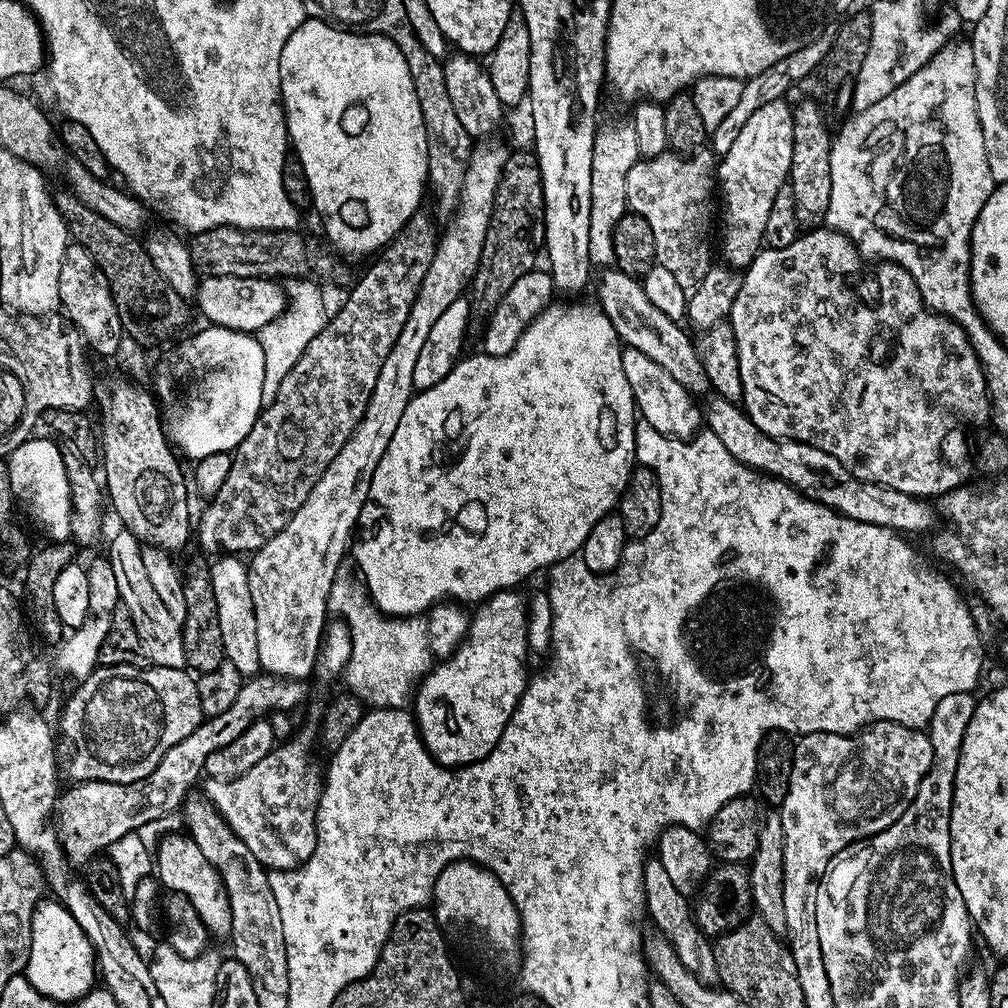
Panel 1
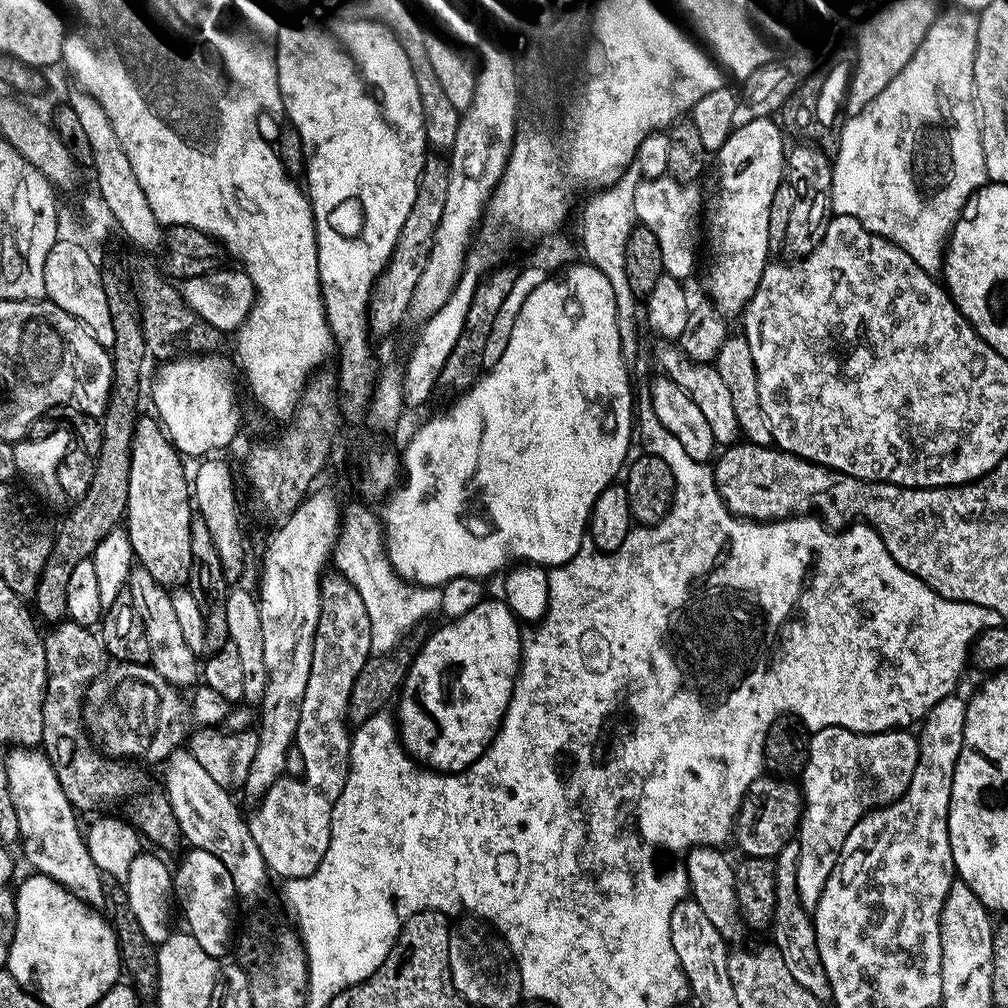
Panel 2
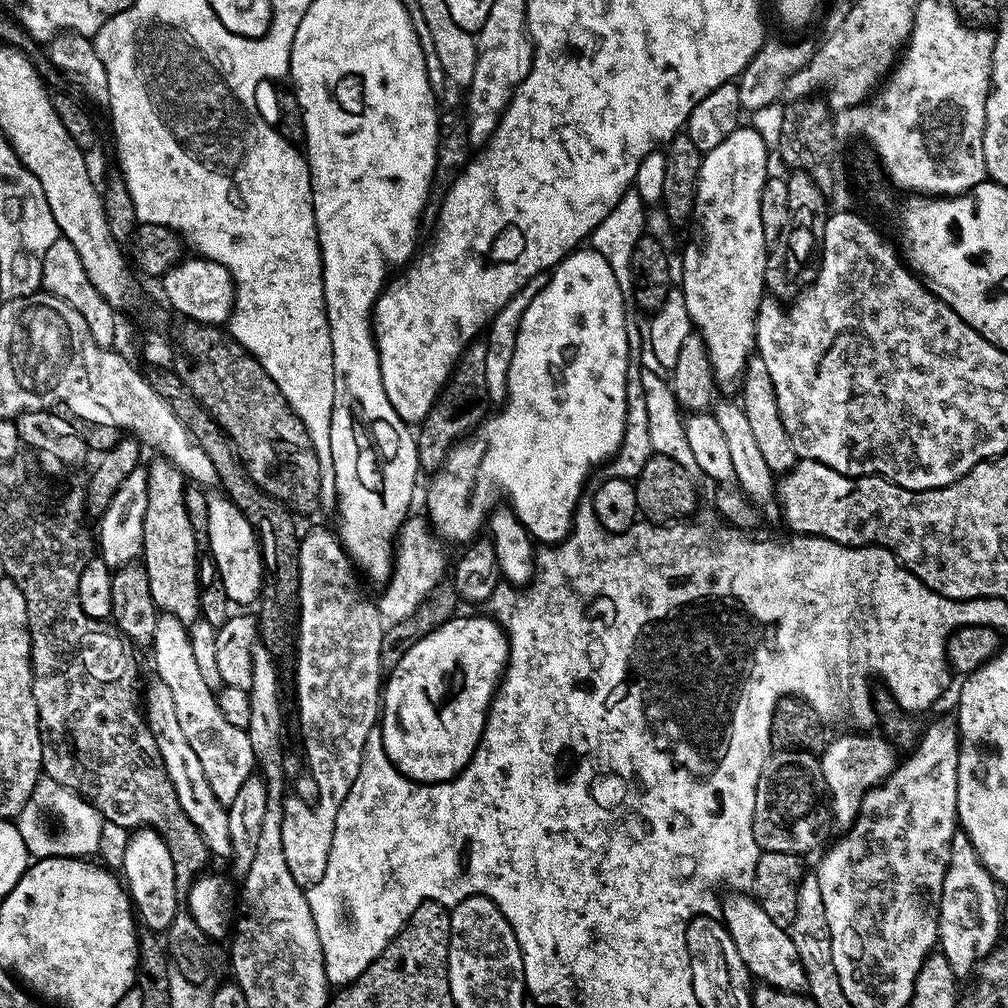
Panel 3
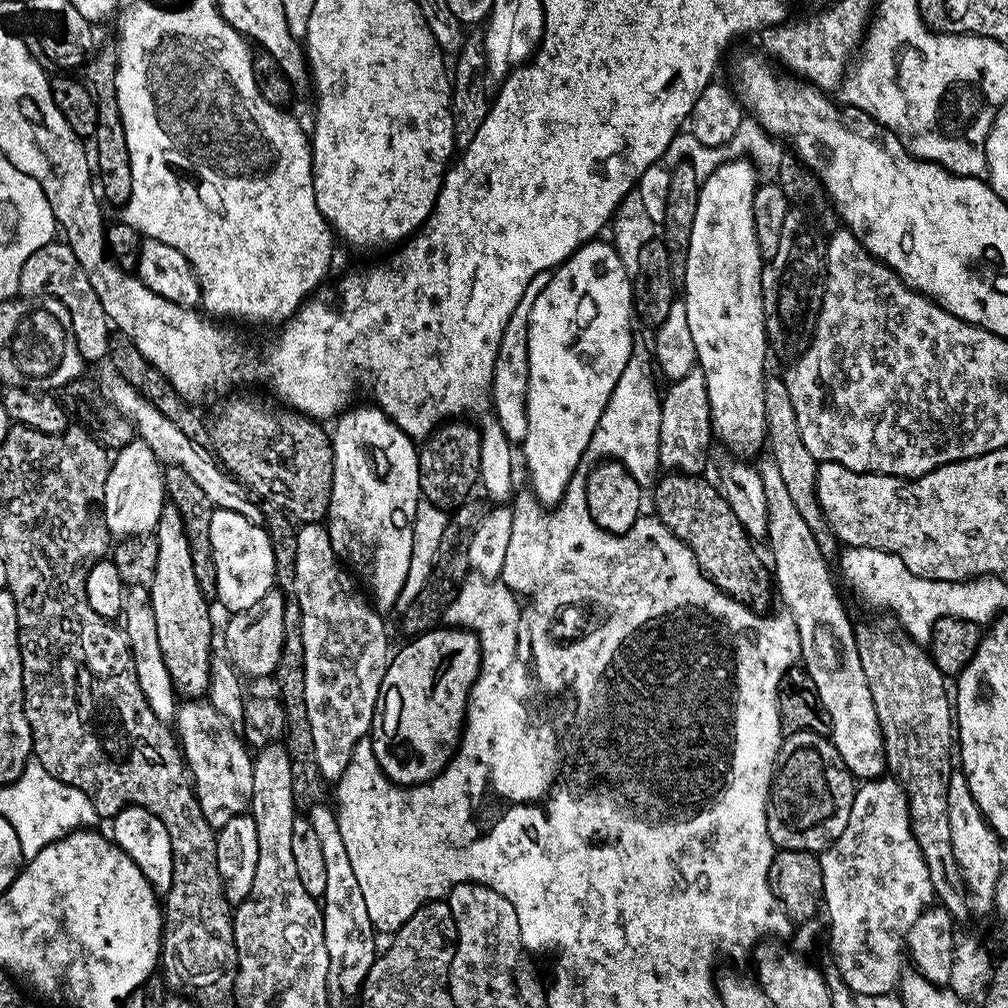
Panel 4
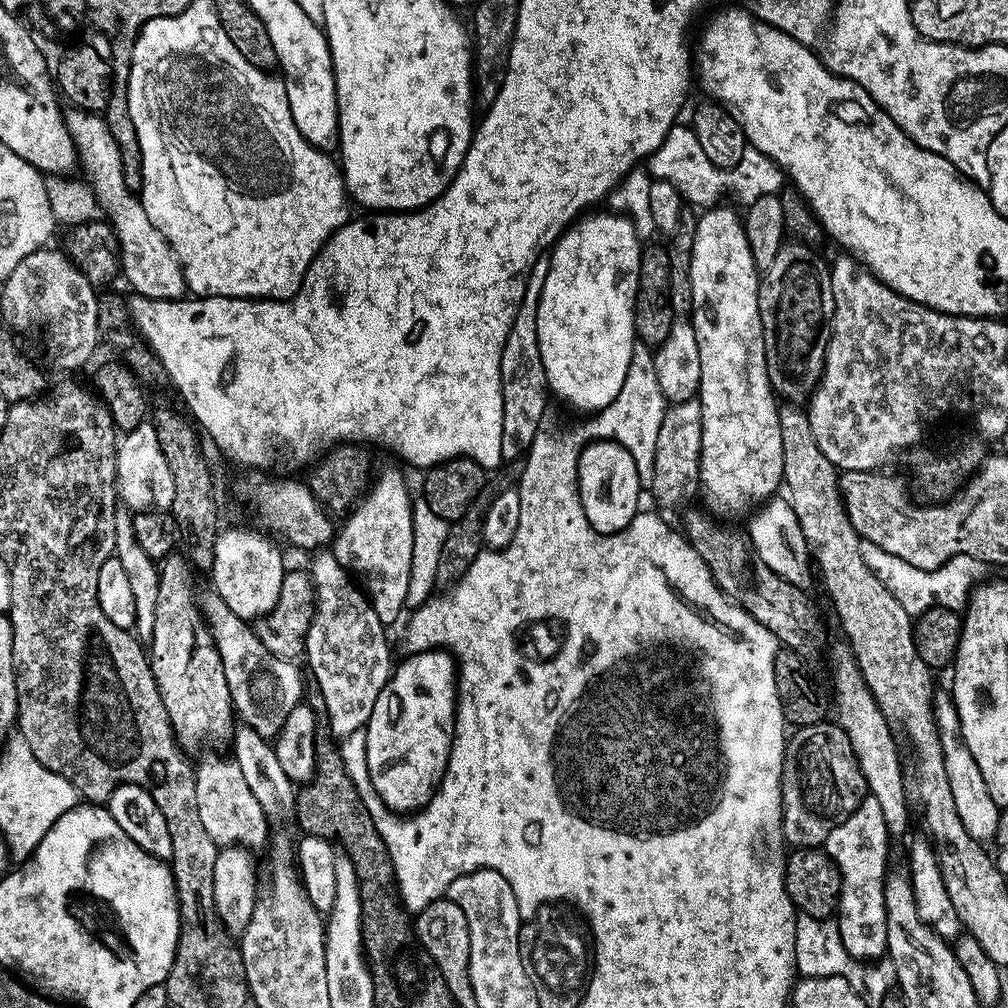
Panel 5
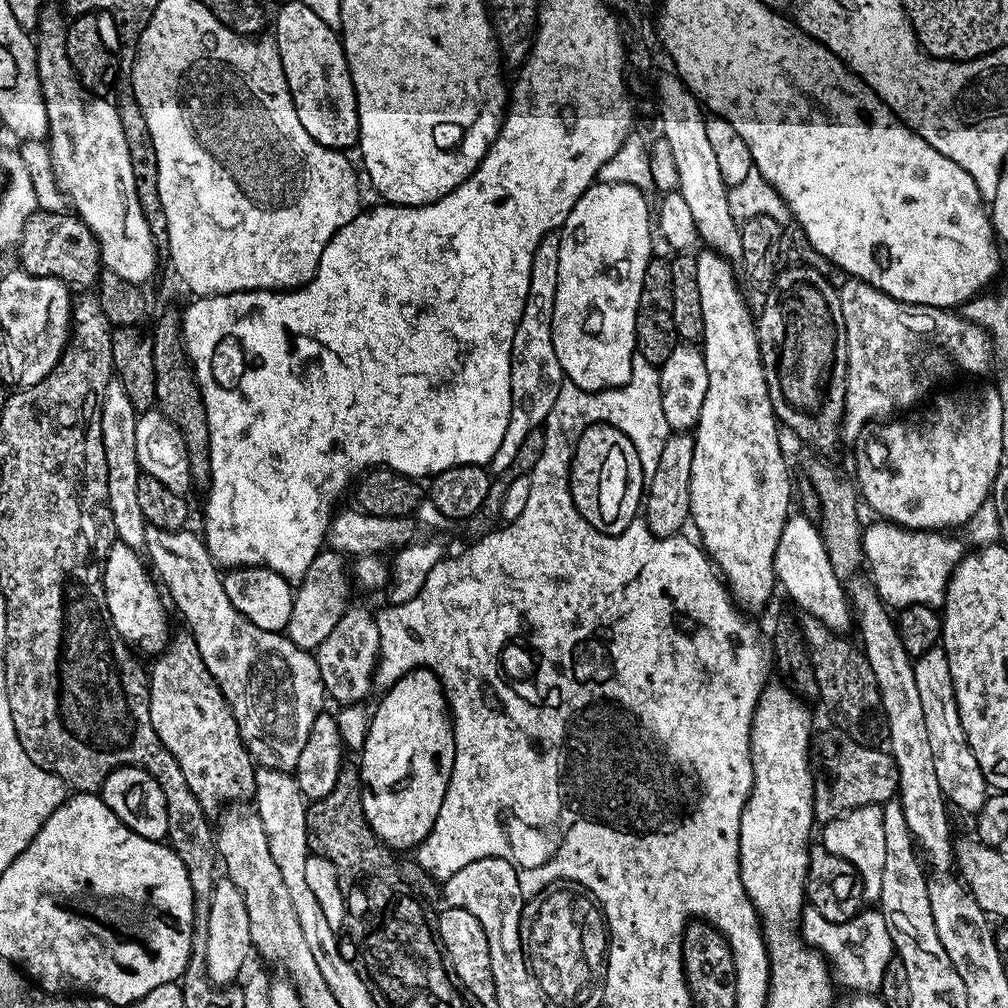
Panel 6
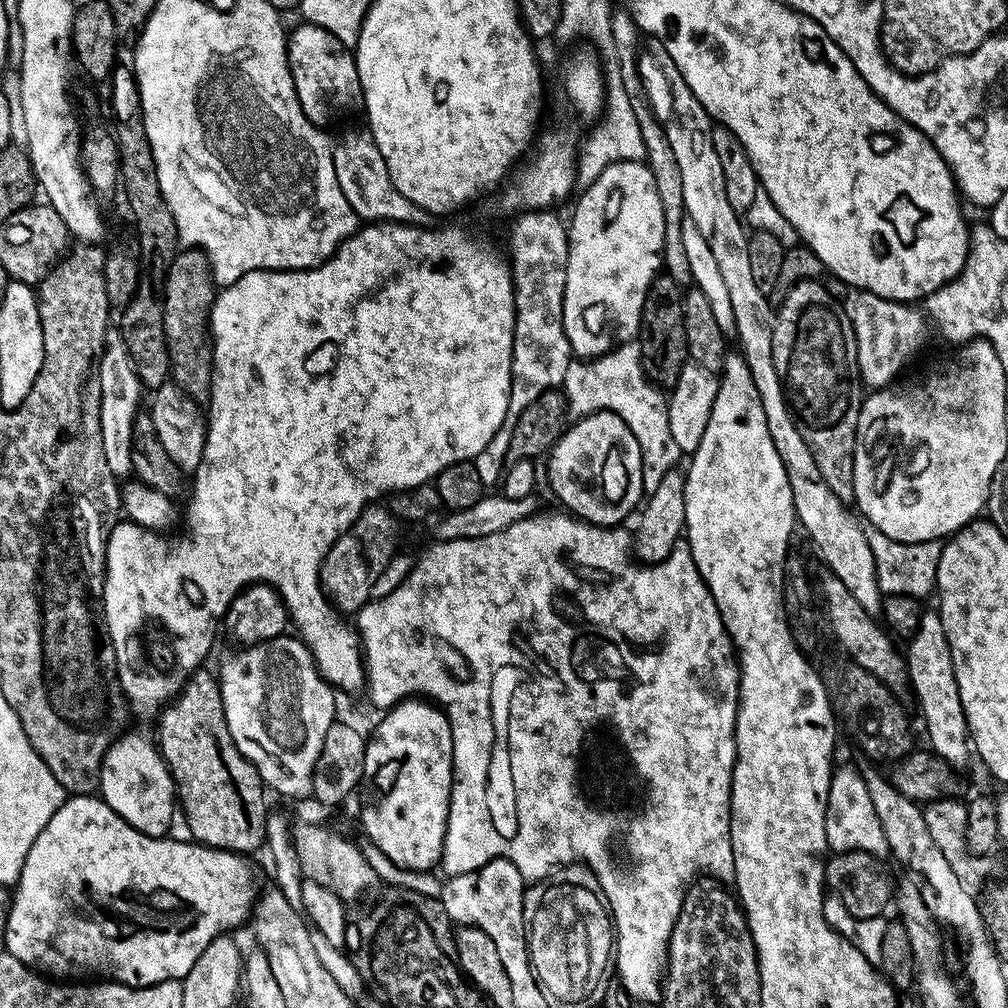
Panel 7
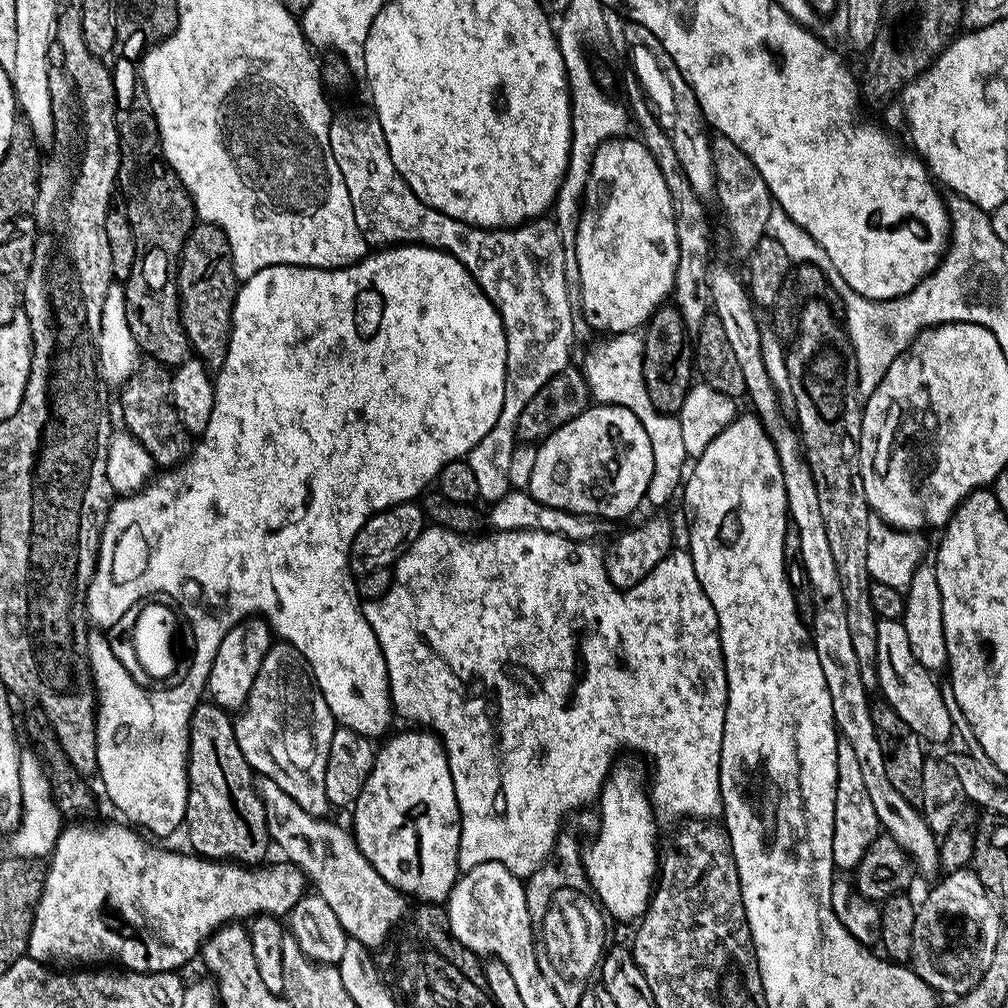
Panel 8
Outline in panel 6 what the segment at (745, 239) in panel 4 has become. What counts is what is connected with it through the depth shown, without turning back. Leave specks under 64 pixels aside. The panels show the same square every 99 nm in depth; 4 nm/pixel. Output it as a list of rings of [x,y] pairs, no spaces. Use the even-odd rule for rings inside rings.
[[[704,250],[696,256],[698,266],[698,294],[702,298],[702,318],[704,319],[704,334],[702,337],[702,351],[706,362],[706,374],[708,385],[706,386],[706,398],[702,401],[702,414],[698,418],[694,429],[694,462],[690,462],[690,520],[700,531],[699,543],[705,552],[708,553],[713,565],[718,569],[719,575],[726,581],[726,587],[735,603],[745,613],[760,612],[768,604],[772,591],[778,588],[778,581],[775,574],[775,550],[778,548],[779,538],[782,536],[783,527],[790,515],[788,503],[792,500],[792,484],[788,481],[788,464],[784,461],[784,452],[780,449],[780,432],[776,411],[772,409],[770,394],[764,377],[764,363],[760,357],[760,339],[756,336],[756,324],[754,323],[754,312],[748,309],[740,288],[736,285],[738,276],[732,273],[733,265],[725,260],[716,251]]]

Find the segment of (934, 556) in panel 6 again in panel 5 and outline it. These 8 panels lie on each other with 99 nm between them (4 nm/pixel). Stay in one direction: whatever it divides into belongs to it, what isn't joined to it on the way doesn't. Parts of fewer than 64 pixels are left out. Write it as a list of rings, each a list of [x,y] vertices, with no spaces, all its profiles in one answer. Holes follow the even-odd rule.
[[[865,543],[863,550],[870,570],[874,570],[876,577],[890,589],[894,598],[898,598],[898,602],[902,602],[908,615],[913,618],[920,616],[926,609],[937,606],[963,609],[972,595],[972,589],[990,572],[989,565],[983,564],[978,558],[970,558],[970,554],[952,556],[938,570],[927,572],[918,570],[918,566],[910,566],[910,562],[902,562],[902,558],[894,558],[894,554],[886,554],[886,550],[873,544]]]

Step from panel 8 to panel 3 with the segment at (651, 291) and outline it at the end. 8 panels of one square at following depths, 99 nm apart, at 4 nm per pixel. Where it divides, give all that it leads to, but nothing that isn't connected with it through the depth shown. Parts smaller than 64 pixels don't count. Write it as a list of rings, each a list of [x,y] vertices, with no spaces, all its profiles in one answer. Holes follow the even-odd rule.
[[[584,251],[568,253],[551,269],[546,286],[526,306],[514,358],[510,358],[507,400],[496,413],[480,421],[479,430],[453,448],[444,465],[429,479],[433,480],[428,484],[426,516],[441,541],[453,540],[464,546],[477,539],[501,492],[508,496],[507,503],[533,541],[544,546],[559,544],[572,529],[572,516],[582,499],[580,491],[588,471],[607,464],[623,442],[629,359],[626,334],[630,330],[624,317],[626,299],[602,254]]]

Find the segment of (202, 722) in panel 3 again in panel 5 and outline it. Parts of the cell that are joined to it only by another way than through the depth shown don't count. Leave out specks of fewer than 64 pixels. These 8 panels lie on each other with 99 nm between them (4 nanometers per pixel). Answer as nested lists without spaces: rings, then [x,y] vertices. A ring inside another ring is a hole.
[[[208,756],[201,764],[195,765],[196,785],[198,786],[198,815],[202,817],[202,826],[206,826],[206,834],[214,838],[217,846],[239,846],[249,850],[257,850],[269,841],[269,817],[264,815],[262,806],[258,806],[258,798],[250,794],[250,786],[246,786],[246,778],[242,778],[242,770],[235,759],[224,756]]]

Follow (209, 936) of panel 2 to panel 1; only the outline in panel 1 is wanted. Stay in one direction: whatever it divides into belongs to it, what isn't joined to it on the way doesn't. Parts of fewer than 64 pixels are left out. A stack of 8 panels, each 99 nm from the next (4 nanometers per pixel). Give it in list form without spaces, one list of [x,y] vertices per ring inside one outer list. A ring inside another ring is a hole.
[[[183,831],[180,832],[172,832],[169,836],[162,837],[160,845],[154,848],[154,872],[157,872],[155,875],[163,887],[164,884],[168,887],[169,893],[182,894],[190,902],[190,906],[194,906],[194,910],[198,910],[198,918],[202,918],[209,934],[213,937],[231,937],[230,902],[224,889],[224,883],[220,881],[216,867],[210,862],[206,862],[202,850],[198,850],[192,837]]]

